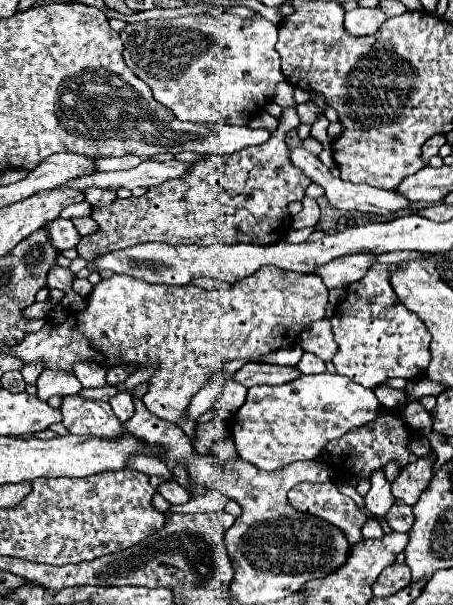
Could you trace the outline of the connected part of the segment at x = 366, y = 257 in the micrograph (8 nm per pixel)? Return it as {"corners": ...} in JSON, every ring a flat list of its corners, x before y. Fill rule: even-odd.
{"corners":[[351,254,335,258,333,262,327,262,321,266,315,274,323,278,327,288,347,288,349,284,361,280,367,270,375,262,375,254]]}

